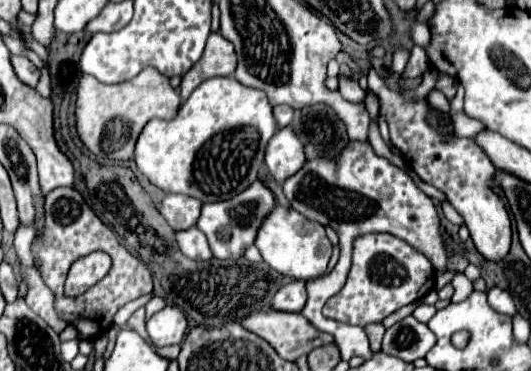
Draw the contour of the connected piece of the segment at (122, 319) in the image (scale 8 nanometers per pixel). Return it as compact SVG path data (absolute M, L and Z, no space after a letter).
M145 295L145 297L141 297L141 299L137 299L137 301L133 301L133 303L125 305L125 307L121 307L121 309L115 313L113 323L115 323L115 325L123 325L123 323L127 323L127 319L131 317L131 313L133 313L135 309L143 307L143 305L145 305L149 299L151 299L151 295Z

